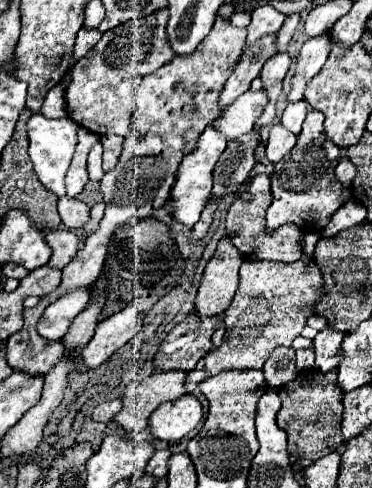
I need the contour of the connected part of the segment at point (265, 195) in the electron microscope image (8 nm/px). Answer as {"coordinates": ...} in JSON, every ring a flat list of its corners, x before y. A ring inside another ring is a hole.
{"coordinates":[[258,174,250,180,250,186,246,192,232,204,226,218,226,236,232,240,232,244,244,254,246,260,270,260,270,262,296,262,302,256,300,240,302,230,292,223,284,224,278,230,268,232,266,228,266,210,272,204,272,192,270,192,270,178,266,174]]}

